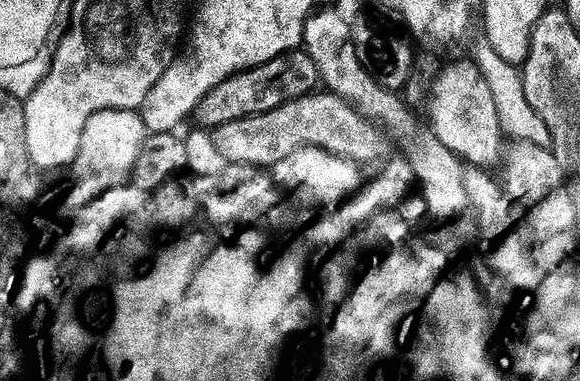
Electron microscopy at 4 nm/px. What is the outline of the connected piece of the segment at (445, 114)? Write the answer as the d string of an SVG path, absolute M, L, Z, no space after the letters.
M462 59L459 63L448 62L441 68L431 89L428 125L440 137L445 147L459 159L472 166L493 169L503 158L504 134L500 118L496 113L495 98L492 97L491 80L474 63Z

